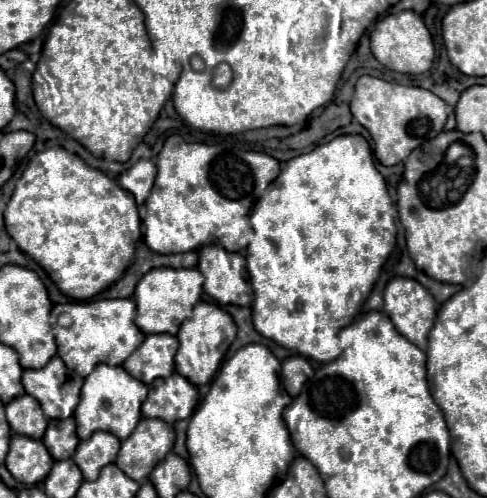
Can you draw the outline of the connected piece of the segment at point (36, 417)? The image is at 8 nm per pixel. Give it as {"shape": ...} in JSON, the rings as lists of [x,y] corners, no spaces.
{"shape":[[[23,394],[17,400],[7,404],[7,420],[15,434],[29,436],[29,438],[41,438],[47,428],[47,416],[41,412],[41,406],[33,396]]]}

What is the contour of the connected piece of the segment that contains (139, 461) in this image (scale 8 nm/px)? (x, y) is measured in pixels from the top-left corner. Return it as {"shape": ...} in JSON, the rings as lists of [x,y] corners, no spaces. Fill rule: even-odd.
{"shape":[[[141,418],[135,432],[121,442],[117,466],[133,480],[143,482],[153,466],[173,448],[175,430],[165,420]]]}

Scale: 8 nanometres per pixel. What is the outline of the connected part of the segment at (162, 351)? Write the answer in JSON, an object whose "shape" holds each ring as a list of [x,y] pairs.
{"shape":[[[171,334],[145,336],[143,344],[123,362],[123,368],[143,384],[151,384],[155,378],[173,374],[173,356],[177,352],[177,338]]]}

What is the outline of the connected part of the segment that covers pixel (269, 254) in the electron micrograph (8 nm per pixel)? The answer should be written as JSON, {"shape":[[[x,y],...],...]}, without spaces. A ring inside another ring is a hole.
{"shape":[[[359,134],[337,136],[307,154],[282,163],[277,180],[273,180],[265,194],[253,204],[247,232],[249,244],[243,252],[237,252],[245,256],[248,281],[255,292],[255,330],[305,358],[319,362],[335,360],[341,354],[339,330],[360,313],[363,302],[379,278],[381,266],[395,246],[395,208],[385,178],[373,164],[371,146]]]}

